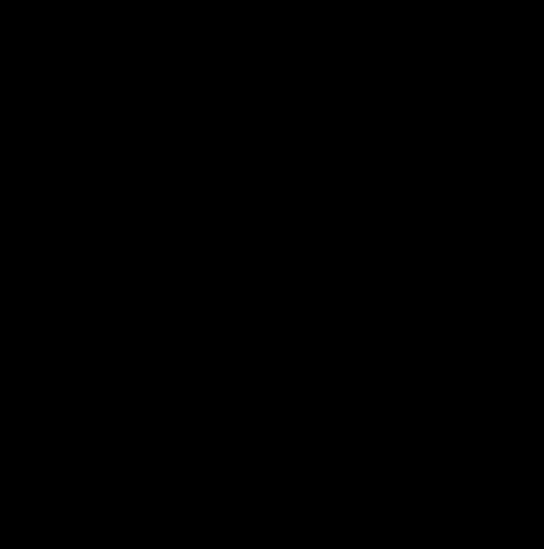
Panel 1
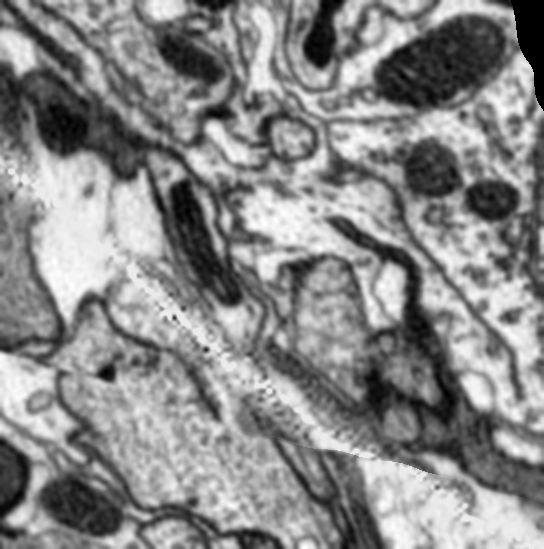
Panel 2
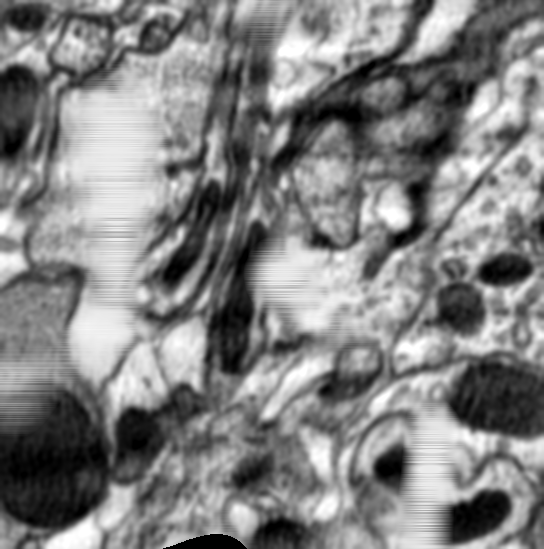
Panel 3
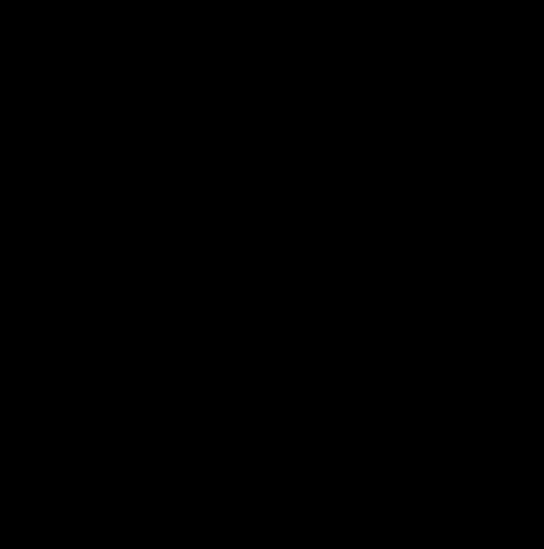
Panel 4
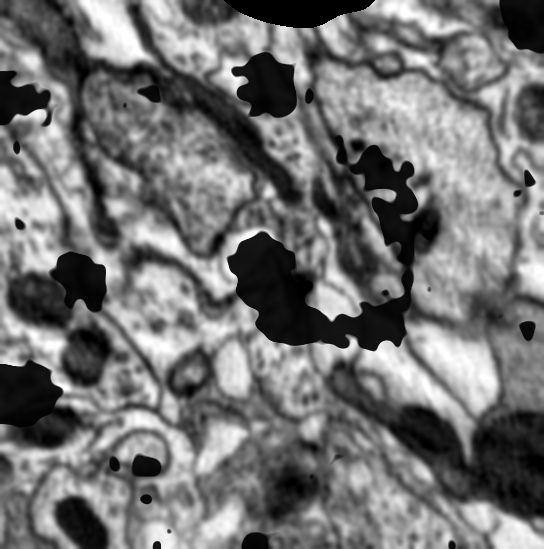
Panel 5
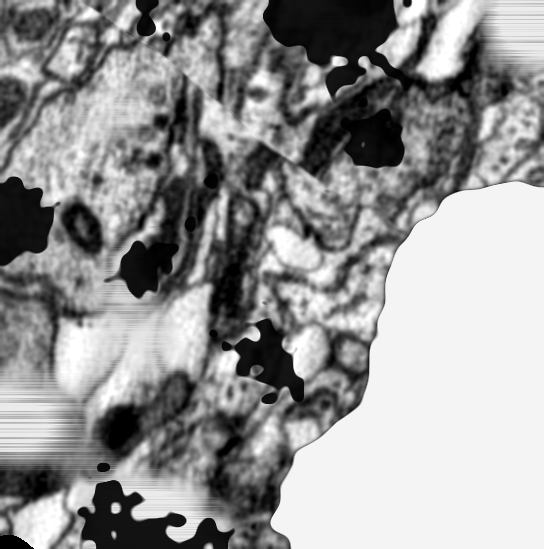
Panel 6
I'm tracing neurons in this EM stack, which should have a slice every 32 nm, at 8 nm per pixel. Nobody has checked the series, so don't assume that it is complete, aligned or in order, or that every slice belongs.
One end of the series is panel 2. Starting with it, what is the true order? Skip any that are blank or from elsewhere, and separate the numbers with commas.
2, 3, 6, 5

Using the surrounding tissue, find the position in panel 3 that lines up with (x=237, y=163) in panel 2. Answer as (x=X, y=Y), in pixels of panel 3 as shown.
(x=295, y=368)

